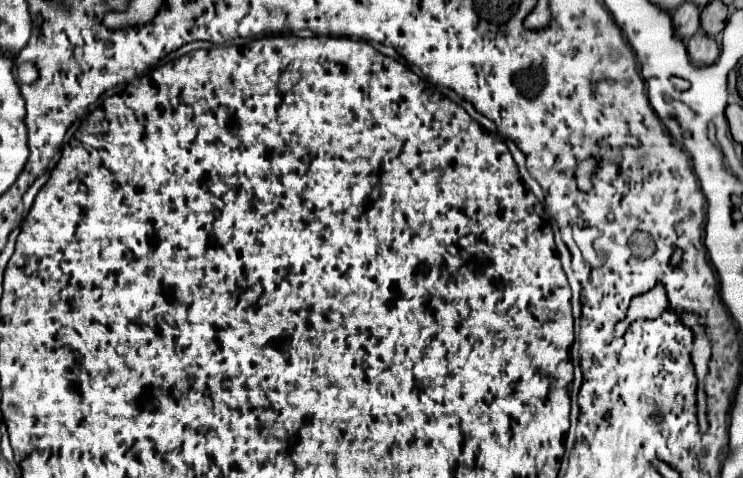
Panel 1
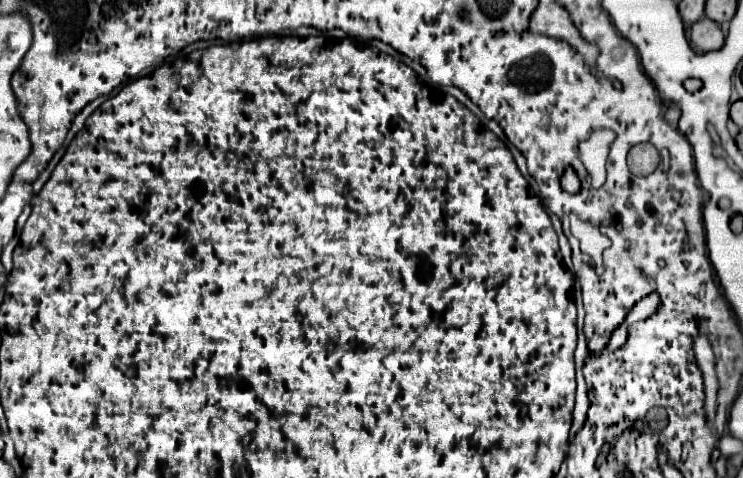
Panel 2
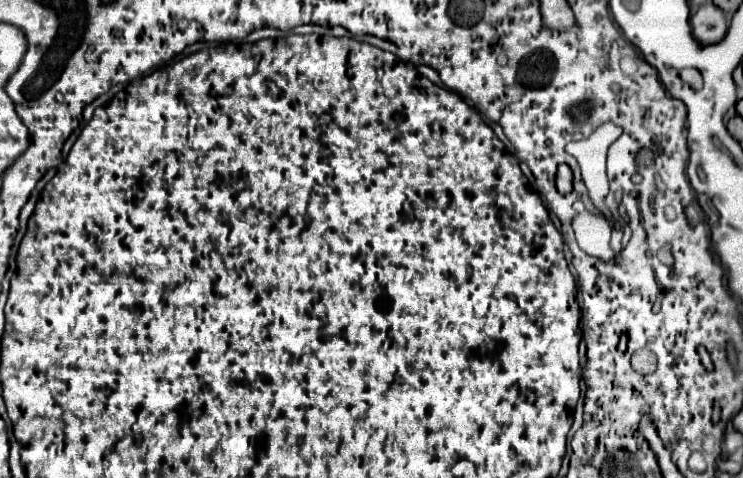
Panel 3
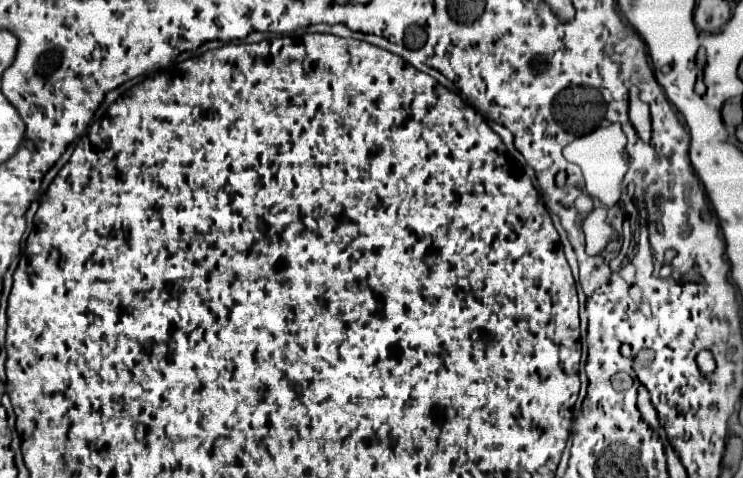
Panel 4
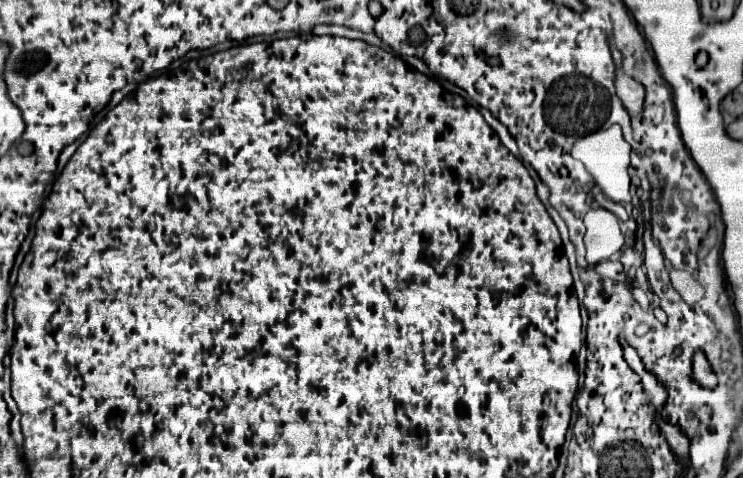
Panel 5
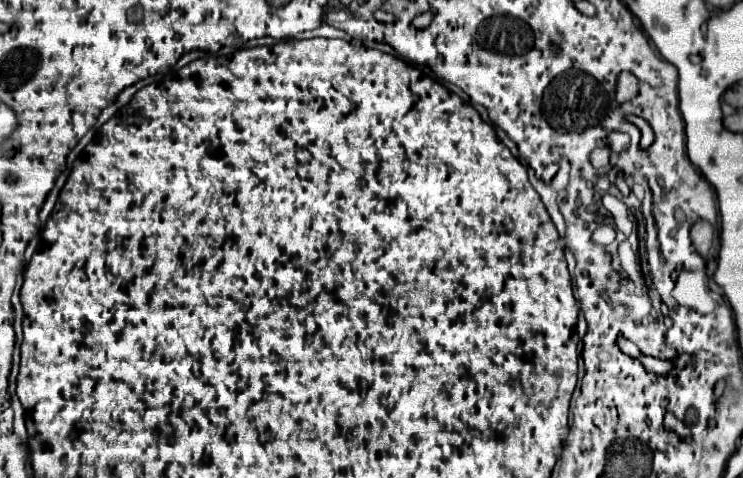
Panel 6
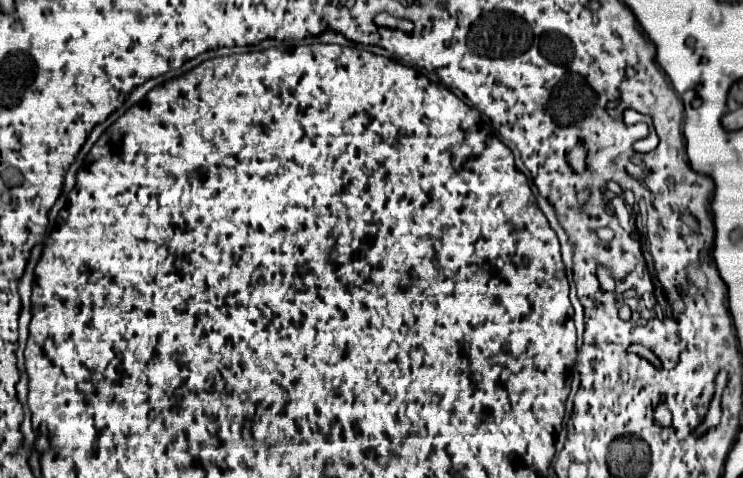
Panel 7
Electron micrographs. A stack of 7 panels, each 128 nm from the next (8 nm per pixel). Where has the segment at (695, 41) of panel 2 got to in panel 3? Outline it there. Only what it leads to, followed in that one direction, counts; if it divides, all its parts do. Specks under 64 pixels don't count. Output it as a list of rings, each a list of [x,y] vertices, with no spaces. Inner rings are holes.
[[[702,4],[692,16],[692,32],[702,44],[720,42],[726,34],[726,16],[714,4]]]

